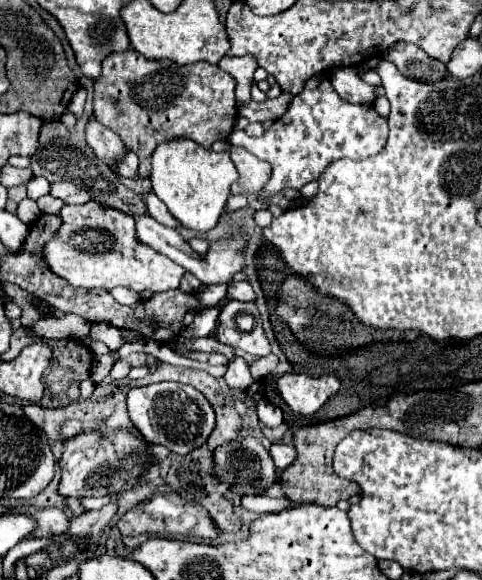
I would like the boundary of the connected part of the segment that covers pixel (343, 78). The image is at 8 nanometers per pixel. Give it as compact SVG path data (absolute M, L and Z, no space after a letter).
M369 65L337 67L333 71L335 91L349 103L373 103L375 101L375 87L361 79L361 75L365 71L371 71Z

